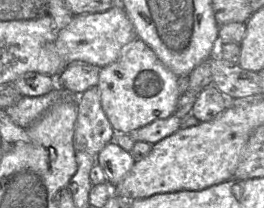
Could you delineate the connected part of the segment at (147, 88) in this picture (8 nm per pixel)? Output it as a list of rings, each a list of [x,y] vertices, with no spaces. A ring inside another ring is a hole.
[[[140,38],[125,45],[119,58],[101,69],[97,87],[102,109],[118,134],[129,135],[155,120],[168,118],[180,98],[178,77]]]

